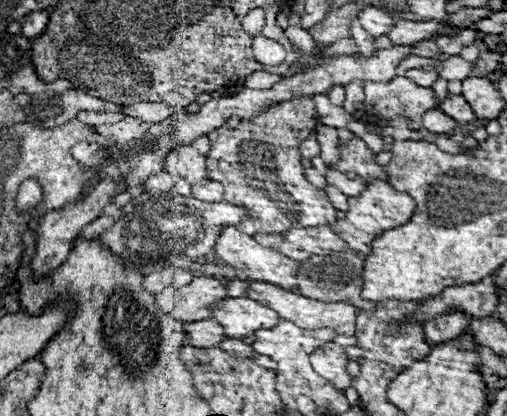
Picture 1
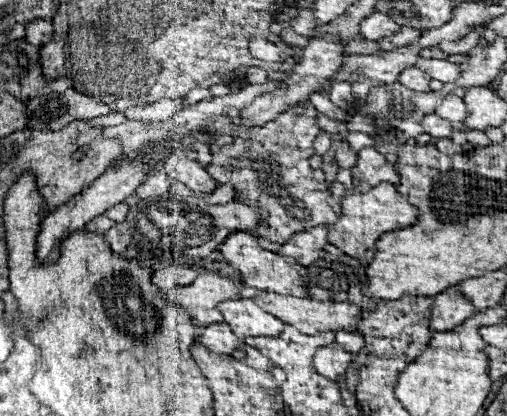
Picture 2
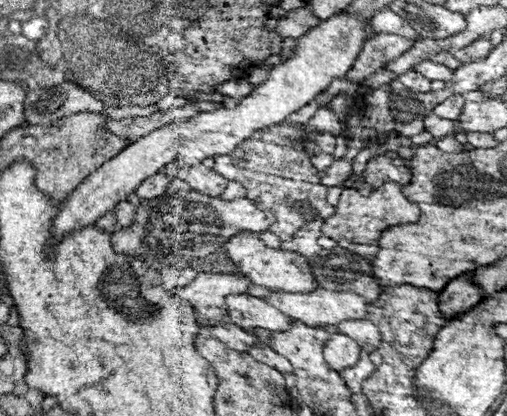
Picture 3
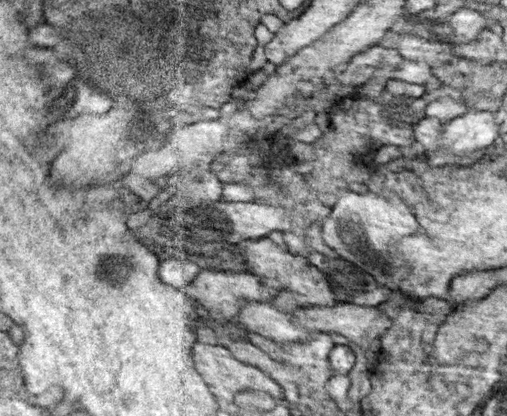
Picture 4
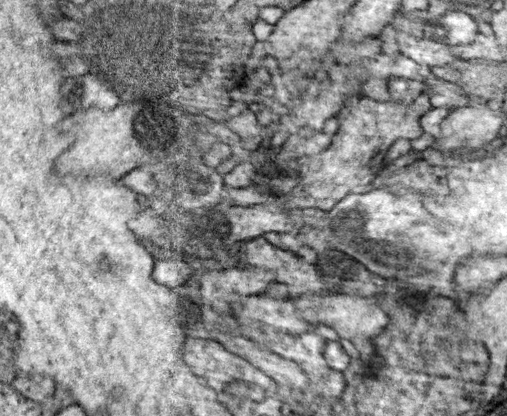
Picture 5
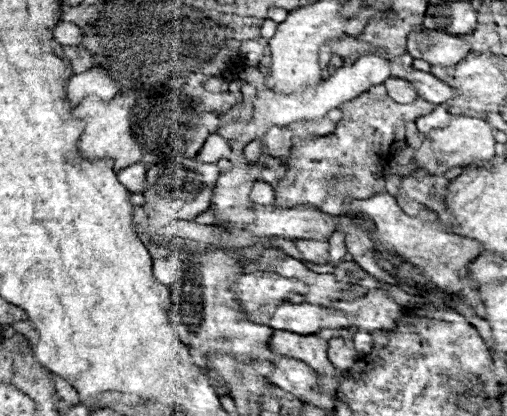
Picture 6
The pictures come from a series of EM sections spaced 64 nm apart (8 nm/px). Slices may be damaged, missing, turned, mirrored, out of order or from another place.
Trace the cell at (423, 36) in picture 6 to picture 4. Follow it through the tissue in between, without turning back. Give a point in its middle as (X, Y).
(413, 48)

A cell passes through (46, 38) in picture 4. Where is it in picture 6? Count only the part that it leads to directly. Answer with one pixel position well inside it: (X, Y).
(69, 35)

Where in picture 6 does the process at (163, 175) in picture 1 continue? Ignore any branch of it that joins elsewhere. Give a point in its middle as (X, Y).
(134, 177)

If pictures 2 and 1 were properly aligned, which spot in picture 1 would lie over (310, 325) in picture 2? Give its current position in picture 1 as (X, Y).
(312, 321)

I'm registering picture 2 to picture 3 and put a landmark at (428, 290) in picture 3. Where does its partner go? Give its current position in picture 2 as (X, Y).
(426, 297)

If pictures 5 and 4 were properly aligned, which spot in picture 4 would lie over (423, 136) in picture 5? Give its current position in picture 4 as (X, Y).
(414, 145)

